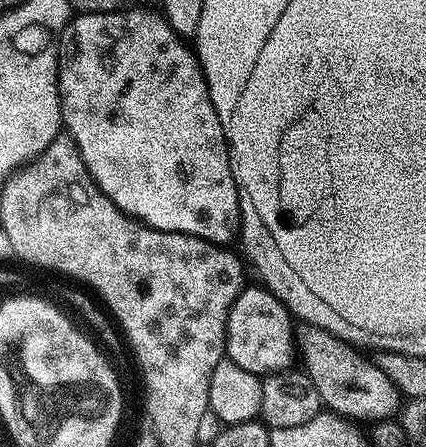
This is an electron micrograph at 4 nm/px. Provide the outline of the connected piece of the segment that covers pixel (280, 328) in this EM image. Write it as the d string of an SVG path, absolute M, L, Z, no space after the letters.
M245 285L232 301L226 320L224 352L231 362L238 364L238 368L246 368L246 372L261 376L278 374L289 369L298 358L294 319L270 291L265 290L263 285L255 285Z

